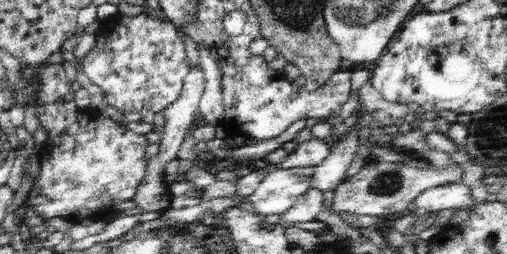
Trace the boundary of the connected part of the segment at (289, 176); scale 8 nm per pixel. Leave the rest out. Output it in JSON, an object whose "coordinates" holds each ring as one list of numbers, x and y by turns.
{"coordinates":[[293,167,293,169,275,169,266,173,259,186,249,195,248,200,255,207,255,214,261,218,269,215,283,215,297,203,299,195,311,188,316,167]]}

